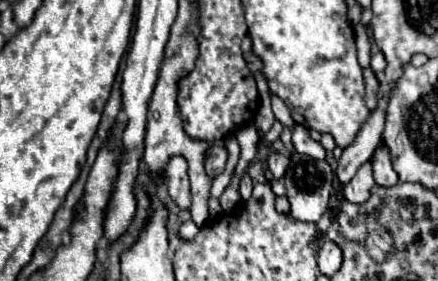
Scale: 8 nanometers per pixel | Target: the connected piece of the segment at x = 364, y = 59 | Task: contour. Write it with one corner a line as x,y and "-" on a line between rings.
354,25
356,33
356,47
358,47
358,63
362,69
370,69
370,41
366,35
364,25

